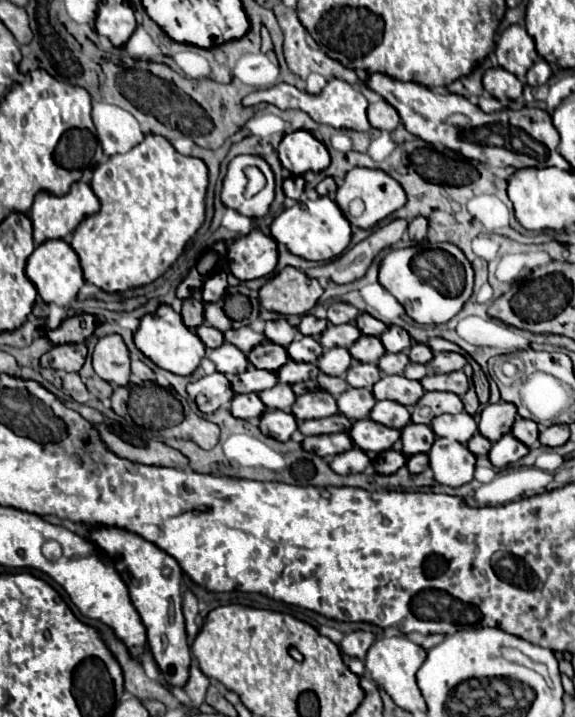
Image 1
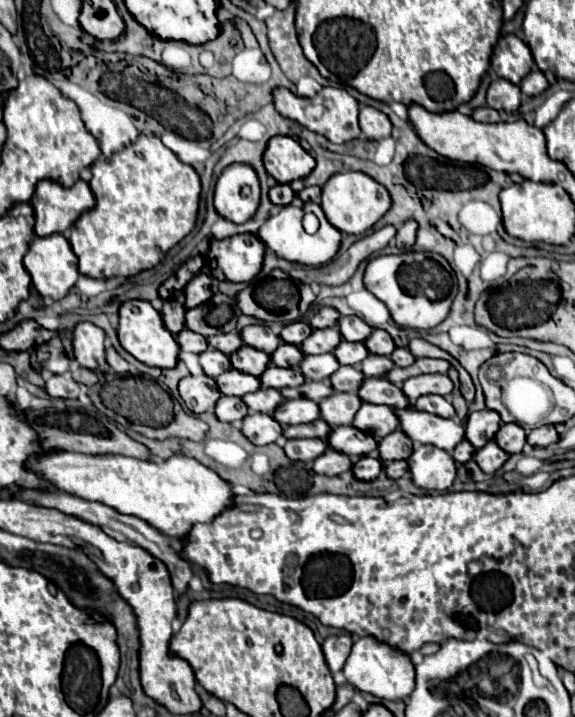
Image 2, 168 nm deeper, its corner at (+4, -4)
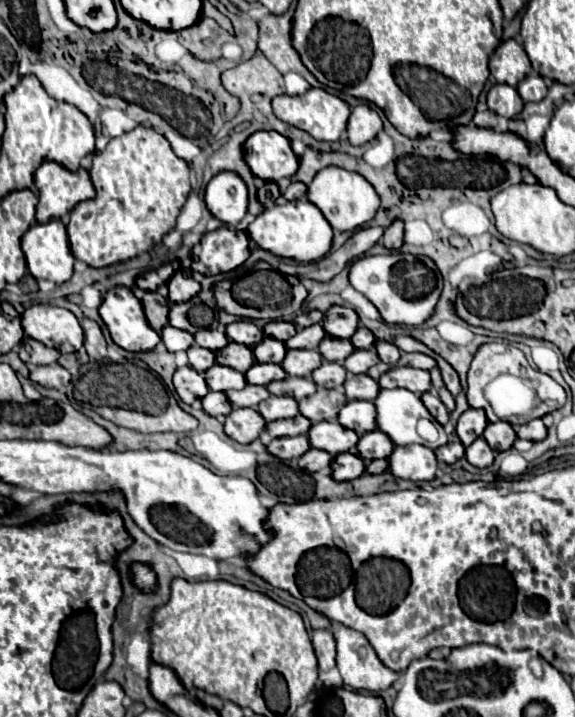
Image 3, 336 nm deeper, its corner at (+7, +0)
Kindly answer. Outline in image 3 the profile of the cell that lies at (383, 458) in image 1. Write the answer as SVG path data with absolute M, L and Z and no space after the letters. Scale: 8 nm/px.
M344 452L332 460L332 478L342 482L342 480L354 480L364 472L364 462L360 456Z

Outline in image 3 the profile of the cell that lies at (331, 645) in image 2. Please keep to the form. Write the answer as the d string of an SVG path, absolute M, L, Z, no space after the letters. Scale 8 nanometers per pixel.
M314 630L312 632L312 646L318 658L318 668L320 670L330 670L336 666L336 642L332 638L330 630Z

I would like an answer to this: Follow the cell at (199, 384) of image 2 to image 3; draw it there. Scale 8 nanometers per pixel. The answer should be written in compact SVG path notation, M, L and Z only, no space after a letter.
M190 366L178 368L174 372L172 382L174 382L174 388L184 404L192 404L194 400L200 400L208 394L208 386L206 386L204 376Z

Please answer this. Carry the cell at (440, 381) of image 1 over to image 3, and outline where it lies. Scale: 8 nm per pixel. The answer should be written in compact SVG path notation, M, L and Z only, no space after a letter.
M394 366L388 372L384 372L384 376L378 378L378 384L380 388L406 388L416 394L428 392L432 388L430 374L426 370L400 368L400 366Z

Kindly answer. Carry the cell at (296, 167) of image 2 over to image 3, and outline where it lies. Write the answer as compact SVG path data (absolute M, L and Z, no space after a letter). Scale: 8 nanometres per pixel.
M270 130L254 132L244 142L244 160L254 176L262 180L280 180L294 176L298 170L298 158L294 156L288 138Z

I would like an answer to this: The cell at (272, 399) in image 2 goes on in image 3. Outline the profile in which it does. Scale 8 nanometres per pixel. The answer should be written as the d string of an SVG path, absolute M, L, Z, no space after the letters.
M246 384L244 390L228 390L226 398L230 400L230 404L234 408L258 408L258 404L262 400L266 400L270 396L270 392L266 390L266 386L252 386Z

